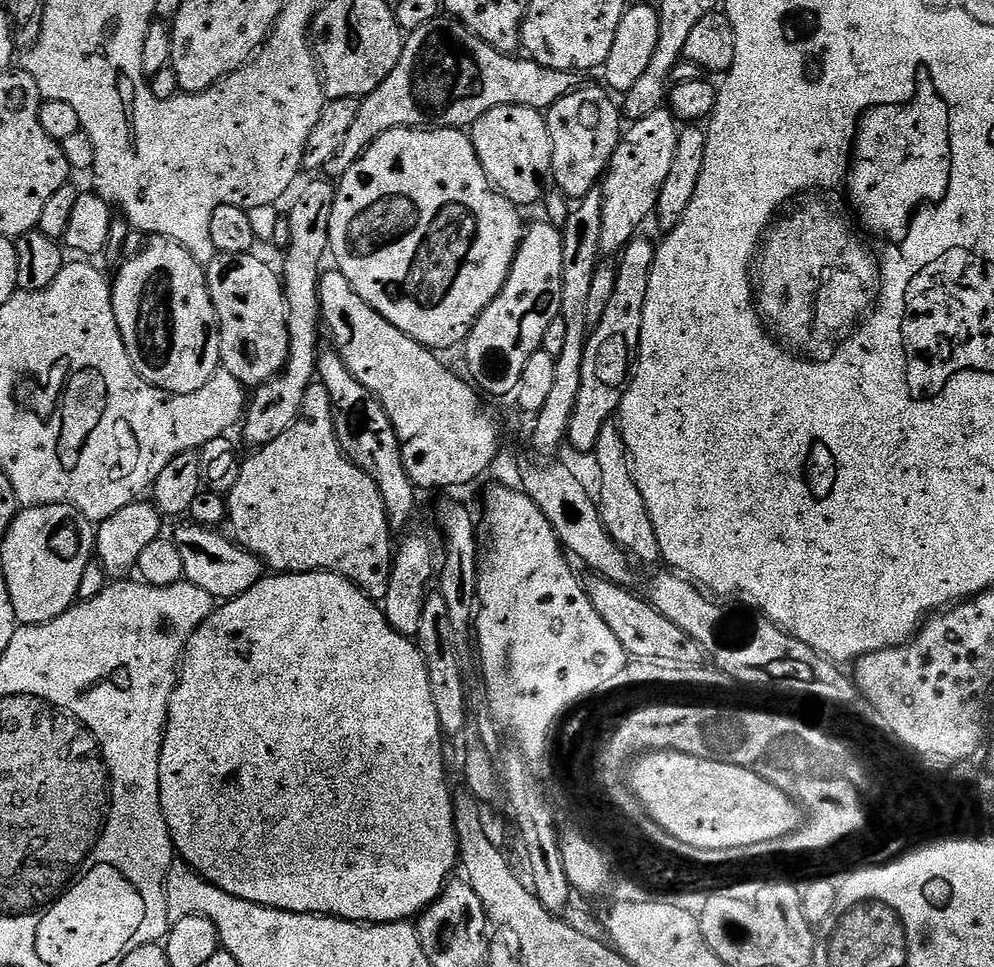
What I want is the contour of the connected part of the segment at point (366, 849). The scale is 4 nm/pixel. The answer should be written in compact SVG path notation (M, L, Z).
M286 572L286 573L283 573L283 574L268 574L268 575L265 575L265 576L264 576L264 577L263 577L263 578L262 578L262 579L260 579L260 580L259 580L259 581L258 581L258 583L257 583L257 584L255 584L255 585L254 585L254 586L250 586L250 590L246 590L246 594L242 594L242 595L241 595L241 596L235 596L235 597L234 597L234 598L233 598L233 600L226 600L226 601L223 601L223 603L221 603L221 604L220 604L220 605L219 605L219 607L217 607L217 608L216 608L216 609L215 609L215 610L214 610L214 611L212 611L212 613L211 613L211 614L210 614L210 618L206 618L206 622L202 622L202 626L198 626L198 630L197 630L197 631L196 631L196 633L195 633L195 634L194 634L194 635L192 635L192 637L191 637L191 638L190 638L190 642L189 642L189 643L188 643L188 646L187 646L187 648L185 648L185 649L184 649L184 659L183 659L183 661L182 661L182 663L181 663L181 666L180 666L180 671L179 671L179 673L178 673L178 679L177 679L177 682L176 682L176 689L175 689L175 690L174 690L174 694L173 694L173 695L172 695L172 697L171 697L171 698L170 698L170 702L169 702L169 703L168 703L168 724L167 724L167 725L166 725L166 727L165 727L165 728L164 728L164 745L163 745L163 746L162 746L162 750L161 750L161 751L160 751L160 765L159 765L159 766L158 766L158 778L159 778L159 779L160 779L160 805L161 805L161 806L162 806L162 814L163 814L163 815L164 815L164 817L165 817L165 818L166 818L166 826L167 826L167 827L168 827L168 829L169 829L169 830L170 830L170 834L171 834L171 835L172 835L172 847L173 847L173 849L174 849L174 852L175 852L175 855L176 855L176 856L177 856L177 857L179 857L179 859L182 859L182 860L185 860L185 861L186 861L186 863L187 863L187 864L188 864L188 865L190 865L190 867L192 867L192 868L193 868L193 869L194 869L194 870L195 870L195 872L196 872L196 873L198 873L198 874L199 874L199 876L202 876L202 877L204 877L204 879L206 879L206 880L208 880L208 881L209 881L209 882L210 882L210 883L211 883L211 884L213 884L213 885L214 885L214 886L218 886L218 887L219 887L219 888L221 888L221 889L222 889L222 890L226 890L226 894L230 894L230 895L231 895L231 896L233 896L233 897L234 897L234 898L242 898L242 899L243 899L243 900L245 900L245 901L246 901L246 902L254 902L254 903L255 903L255 904L261 904L261 905L262 905L262 906L266 906L266 907L267 907L267 908L277 908L277 909L278 909L278 910L286 910L286 911L287 911L287 912L314 912L314 913L317 913L317 914L319 914L319 915L321 915L321 916L337 916L337 917L338 917L338 919L340 919L340 920L353 920L353 921L354 921L354 922L355 922L355 924L398 924L398 923L401 923L401 922L408 922L408 921L411 921L411 920L412 920L412 919L413 919L413 918L416 918L416 917L419 917L419 915L420 915L420 913L421 913L421 912L423 912L423 911L424 911L424 909L425 909L425 908L428 908L428 907L429 907L429 905L431 905L431 904L433 904L433 903L434 903L434 902L435 902L435 901L436 901L436 899L437 899L437 898L438 898L438 897L439 897L439 896L440 896L440 892L441 892L441 891L442 891L442 890L443 890L443 888L444 888L444 886L445 886L445 884L447 884L447 883L448 883L448 881L449 881L449 879L450 879L450 877L451 877L451 876L452 876L452 875L453 875L453 873L455 873L455 872L452 872L452 871L454 871L454 870L455 870L455 871L457 871L457 868L458 868L458 861L459 861L459 859L460 859L460 847L459 847L459 846L458 846L458 838L457 838L457 837L456 837L456 827L455 827L455 826L454 826L454 810L455 810L455 809L456 809L456 806L455 806L455 803L454 803L454 792L451 792L451 790L450 790L450 789L448 789L448 772L447 772L447 770L446 770L446 769L444 769L444 743L446 743L446 737L445 737L445 735L444 735L444 733L443 733L443 732L441 732L441 731L440 731L440 723L439 723L439 722L438 722L438 709L436 709L436 708L435 708L435 707L434 707L434 694L430 694L430 674L429 674L429 673L428 673L428 671L427 671L427 670L426 670L426 662L425 662L425 661L424 661L424 659L423 659L423 658L422 658L422 654L421 654L421 653L420 653L420 649L419 649L419 647L417 647L417 645L416 645L416 644L415 644L415 643L413 643L413 641L412 641L412 640L411 640L411 639L409 639L409 637L407 637L407 636L403 636L403 635L402 635L402 634L400 634L400 633L398 633L398 631L396 631L396 630L394 630L394 629L392 629L392 628L391 628L391 626L390 626L390 622L388 622L388 621L387 621L387 619L386 619L386 617L384 617L384 609L383 609L383 607L381 607L381 605L380 605L380 604L379 604L379 603L377 603L377 601L374 601L374 600L372 600L372 599L371 599L371 598L369 598L369 597L368 597L368 595L367 595L367 594L366 594L366 593L365 593L365 592L364 592L364 591L363 591L363 590L362 590L362 589L360 589L360 587L358 587L358 585L356 585L356 584L354 584L354 583L352 583L352 581L350 581L350 580L347 580L347 579L346 579L346 577L345 577L345 576L339 576L339 574L338 574L338 573L337 573L337 572Z

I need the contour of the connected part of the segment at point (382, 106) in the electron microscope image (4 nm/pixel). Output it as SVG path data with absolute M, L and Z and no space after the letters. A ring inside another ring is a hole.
M437 18L407 33L398 66L390 70L378 90L360 100L358 118L354 118L354 126L346 134L346 142L342 142L338 154L324 165L323 175L329 181L339 181L378 137L395 128L464 130L479 116L503 104L547 110L581 87L577 73L550 70L531 58L516 58L494 50L494 46L482 42L466 25L451 18Z

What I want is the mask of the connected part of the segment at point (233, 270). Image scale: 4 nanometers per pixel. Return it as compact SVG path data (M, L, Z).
M252 252L217 254L206 265L208 293L220 321L220 362L223 371L234 374L245 386L259 386L283 373L288 363L290 338L288 337L288 303L284 300L281 277L264 260Z

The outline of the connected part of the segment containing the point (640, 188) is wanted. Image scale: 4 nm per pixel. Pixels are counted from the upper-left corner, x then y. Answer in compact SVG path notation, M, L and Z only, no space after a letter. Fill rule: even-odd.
M667 107L654 110L646 118L635 121L632 128L623 133L616 152L602 177L602 238L601 253L619 254L637 235L644 224L644 219L651 217L656 210L656 203L662 193L663 183L673 165L675 148L678 146L680 133L678 121Z

